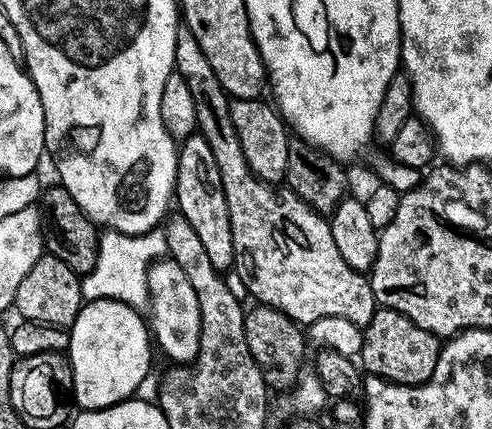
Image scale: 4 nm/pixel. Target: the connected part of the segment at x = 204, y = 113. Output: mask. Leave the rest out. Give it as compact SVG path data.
M177 27L174 58L175 71L186 78L194 97L199 135L210 142L210 151L218 161L230 210L230 234L234 234L234 272L242 278L249 297L282 310L301 326L322 318L346 318L367 326L378 307L369 277L346 266L338 246L334 246L332 225L321 213L302 202L291 188L275 188L252 173L242 154L242 142L238 142L238 130L230 119L230 97L222 90L210 62L206 62L198 38L186 27Z

